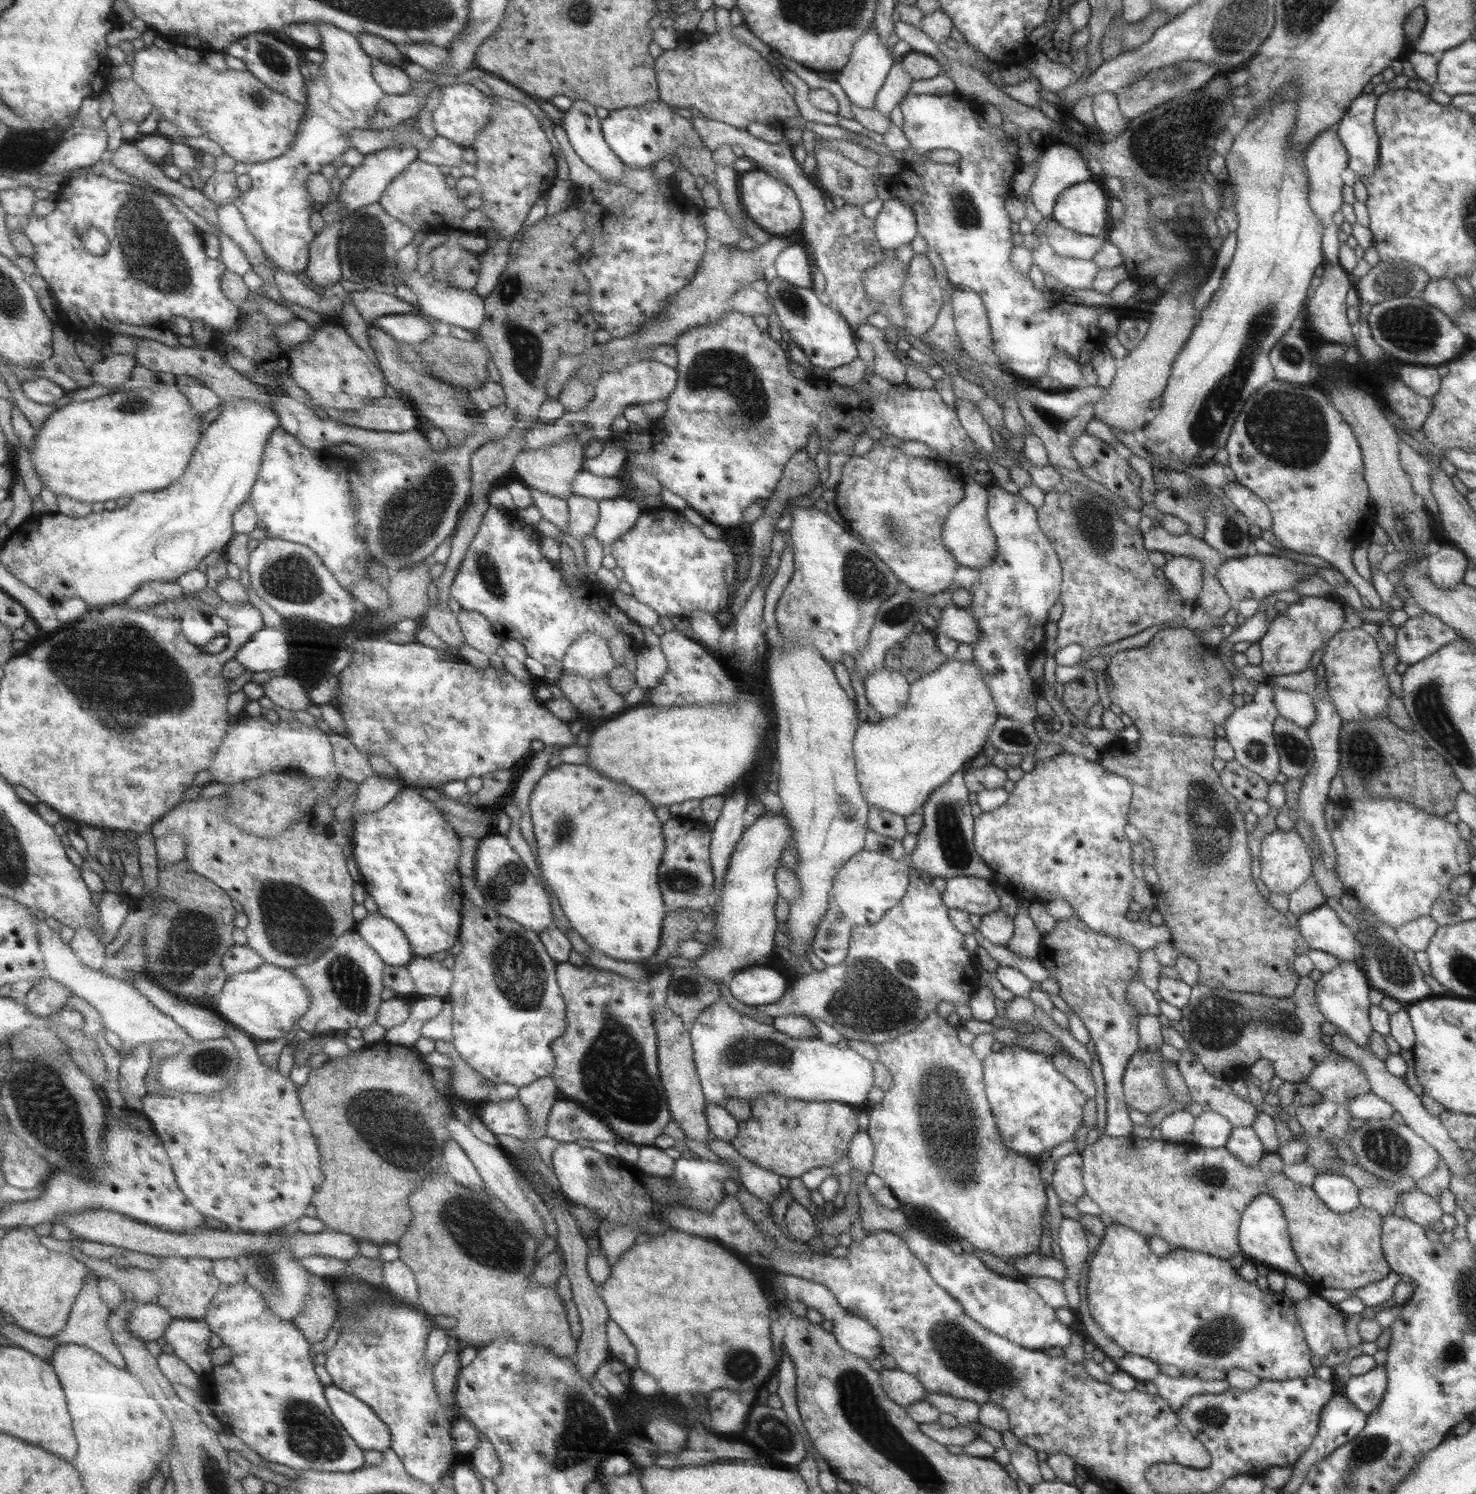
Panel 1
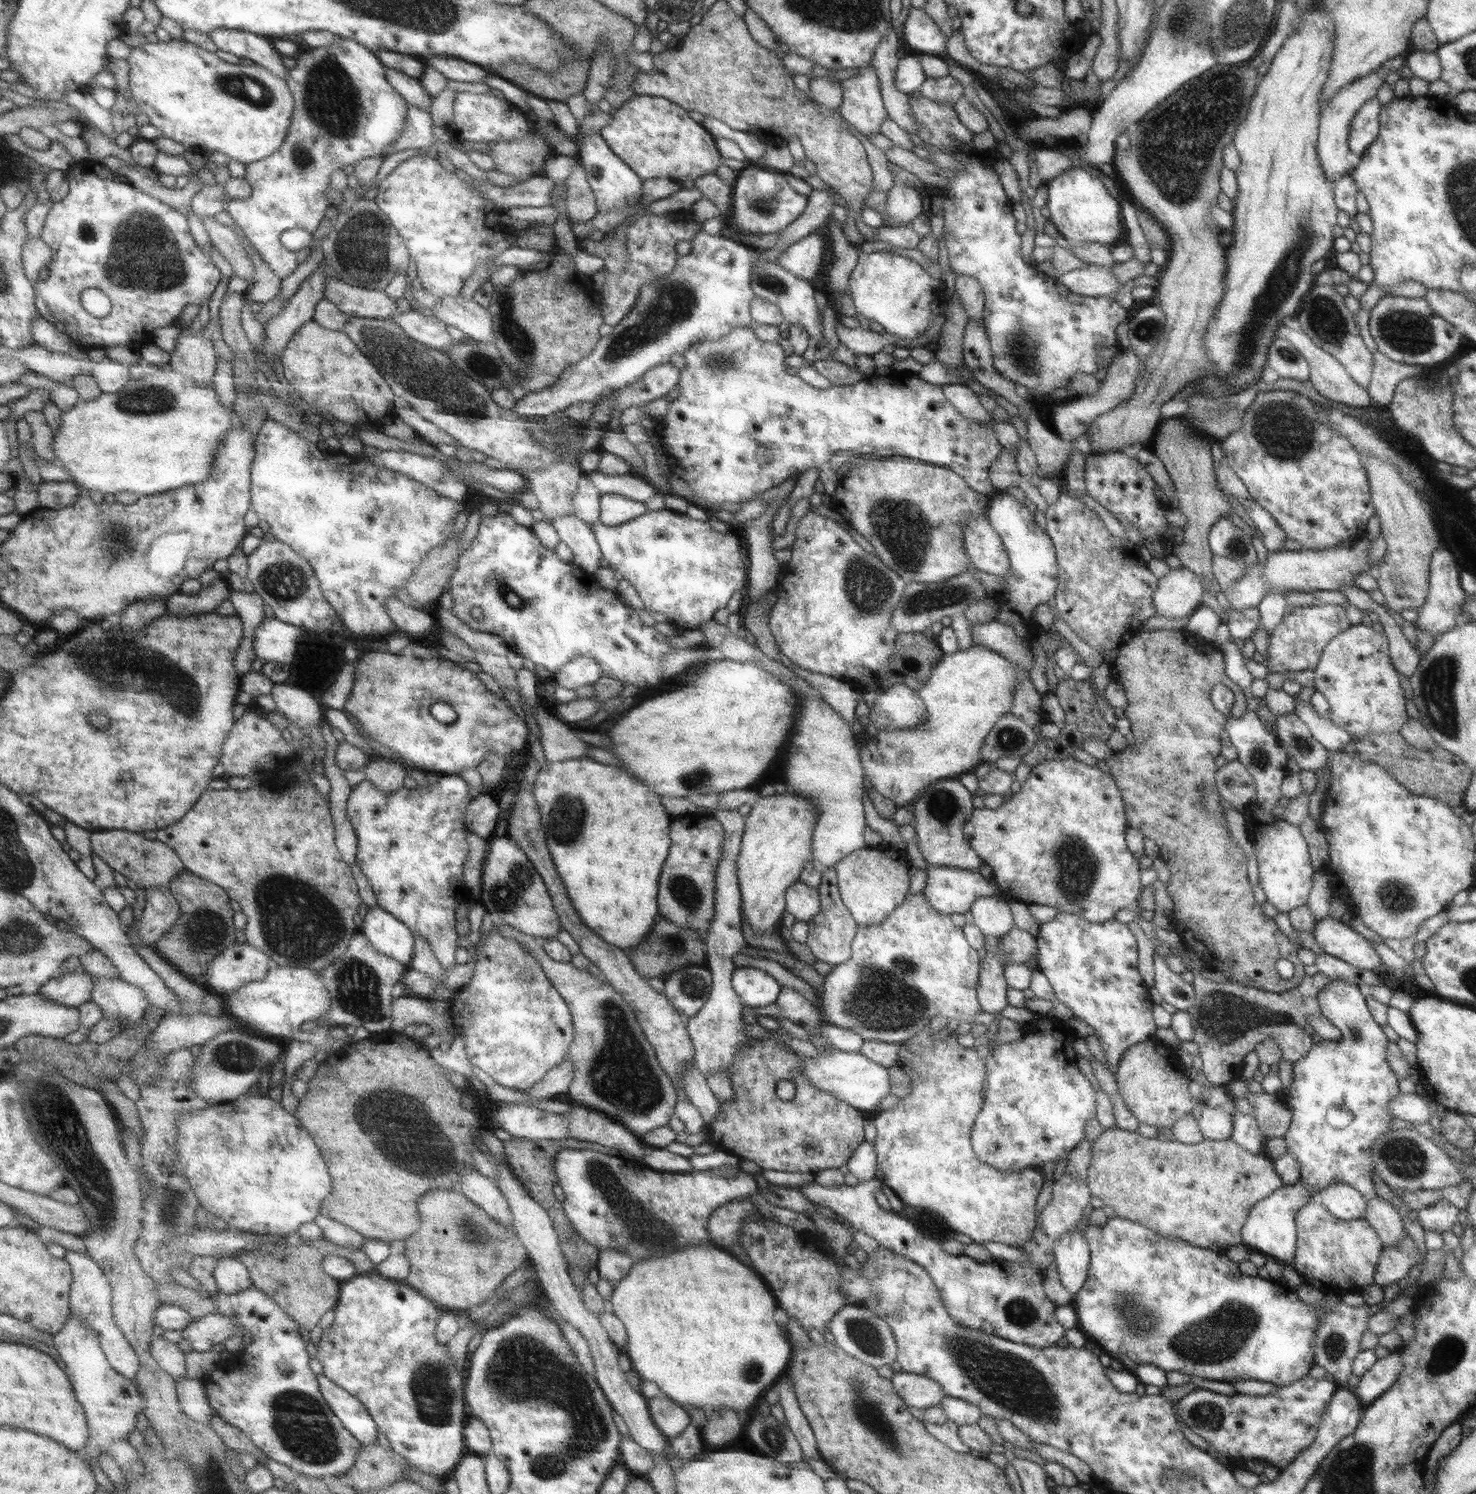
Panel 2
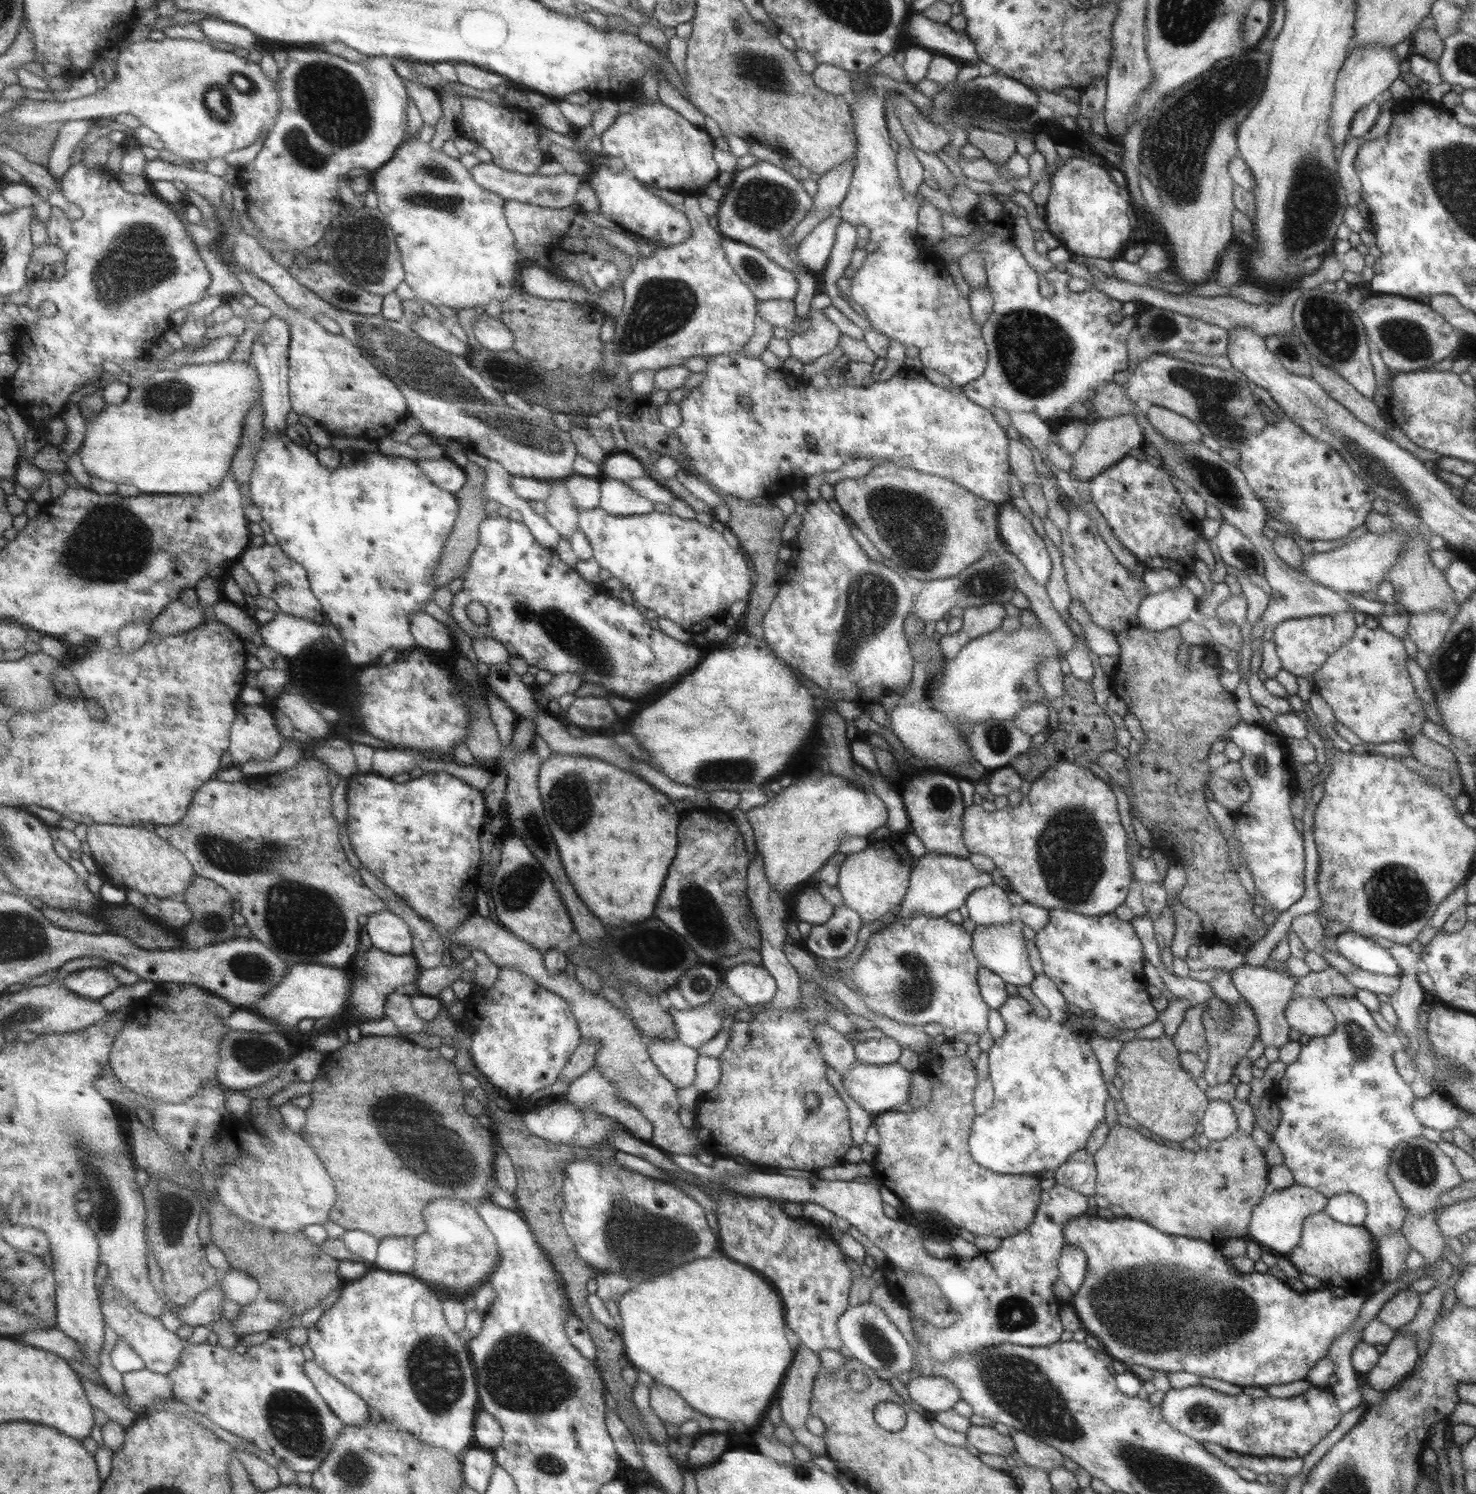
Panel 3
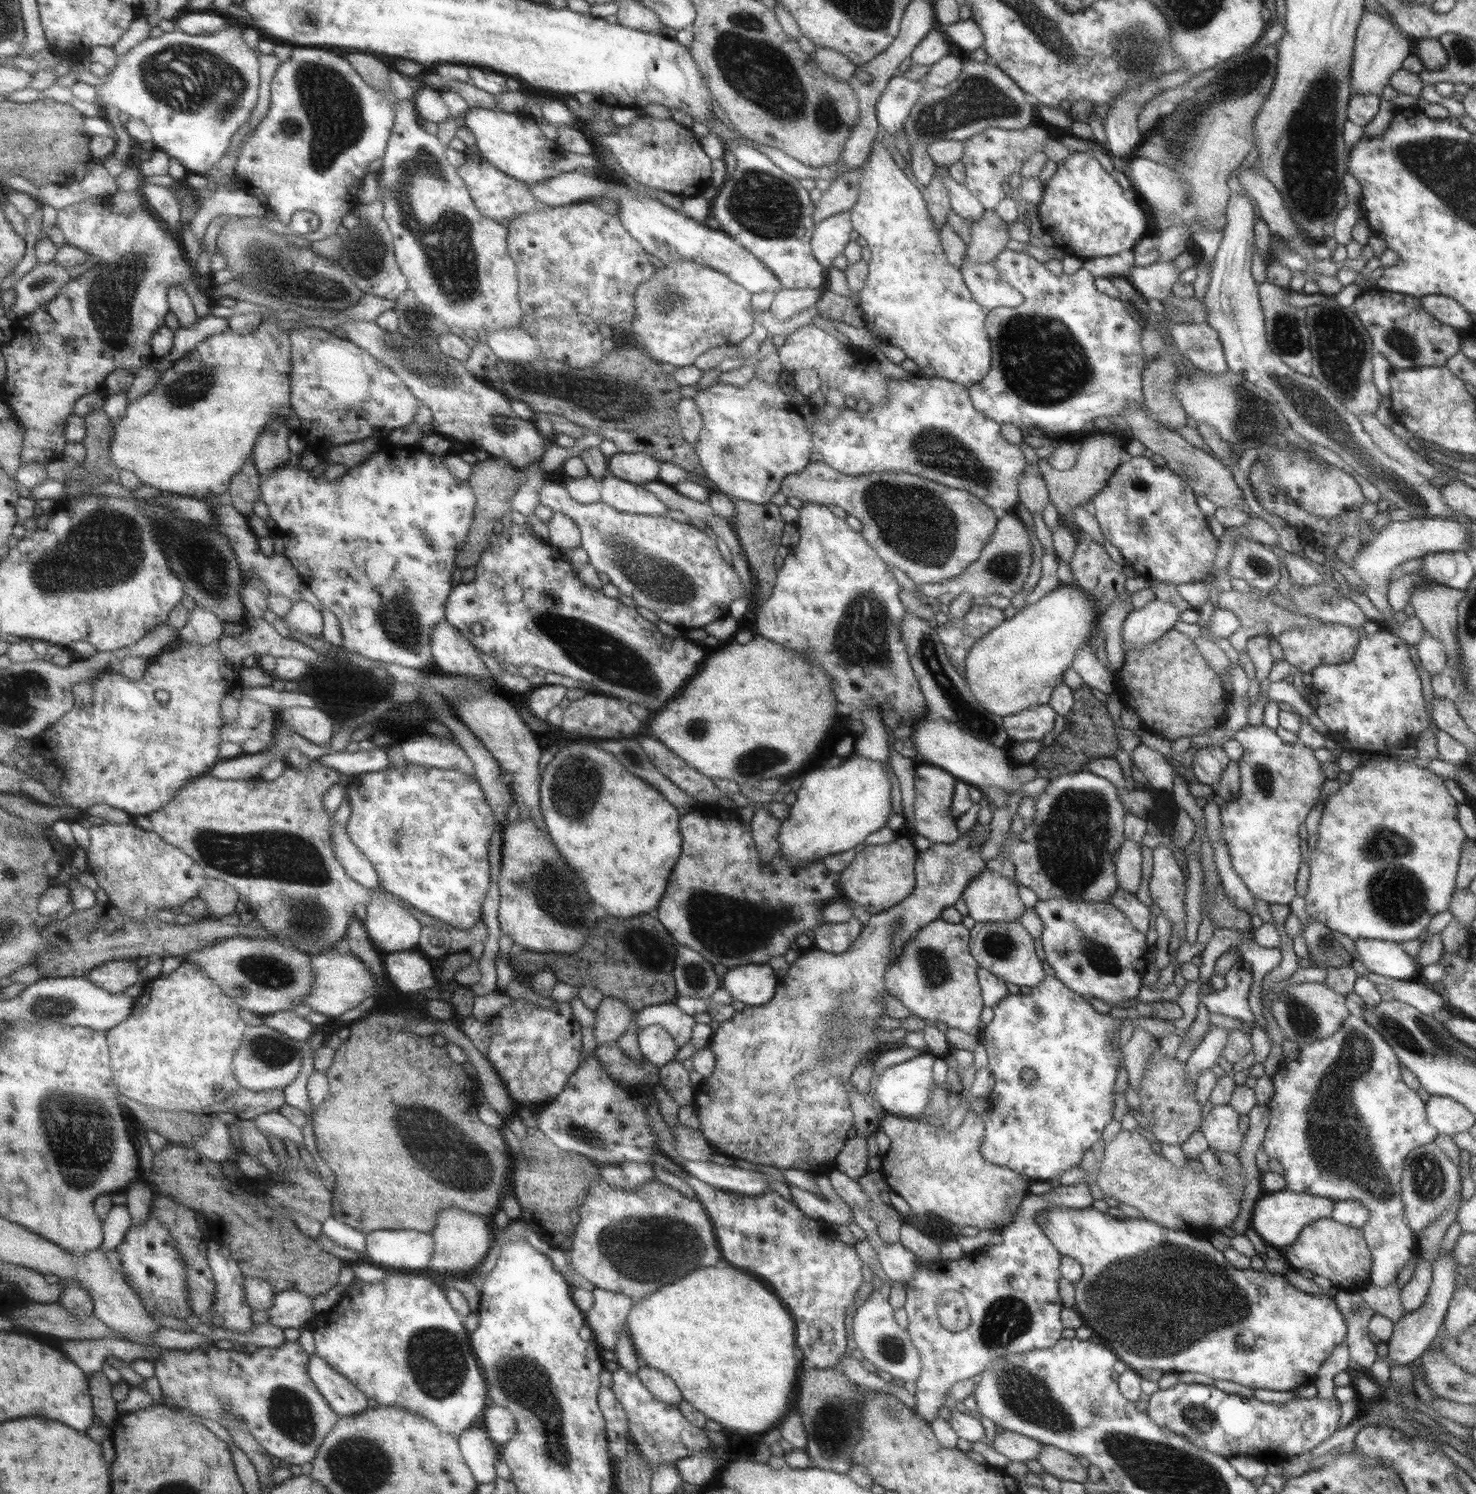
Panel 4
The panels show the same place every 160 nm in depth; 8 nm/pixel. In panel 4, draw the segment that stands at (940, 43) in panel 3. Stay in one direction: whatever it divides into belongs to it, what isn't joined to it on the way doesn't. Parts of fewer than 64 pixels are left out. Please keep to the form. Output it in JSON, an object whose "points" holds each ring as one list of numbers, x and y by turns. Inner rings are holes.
{"points":[[970,18,967,20,958,20,952,24,938,24,946,38,954,46,968,52,976,52,984,43,984,34,978,23]]}

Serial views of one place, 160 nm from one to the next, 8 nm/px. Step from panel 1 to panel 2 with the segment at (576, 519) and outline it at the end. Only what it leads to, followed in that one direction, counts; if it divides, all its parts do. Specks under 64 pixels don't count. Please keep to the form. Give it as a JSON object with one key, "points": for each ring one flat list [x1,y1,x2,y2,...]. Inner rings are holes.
{"points":[[584,474,578,481,578,490,573,500,572,515,593,527,594,522,600,521,600,499,601,492,594,486,594,483,591,483,591,480,586,474]]}

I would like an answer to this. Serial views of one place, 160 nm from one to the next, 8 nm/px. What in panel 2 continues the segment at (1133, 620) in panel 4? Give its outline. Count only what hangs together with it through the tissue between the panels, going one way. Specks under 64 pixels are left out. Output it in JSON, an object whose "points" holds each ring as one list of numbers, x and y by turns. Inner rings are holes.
{"points":[[1186,567,1172,569,1160,580,1152,595,1156,616,1190,617,1203,602,1204,585,1198,575]]}

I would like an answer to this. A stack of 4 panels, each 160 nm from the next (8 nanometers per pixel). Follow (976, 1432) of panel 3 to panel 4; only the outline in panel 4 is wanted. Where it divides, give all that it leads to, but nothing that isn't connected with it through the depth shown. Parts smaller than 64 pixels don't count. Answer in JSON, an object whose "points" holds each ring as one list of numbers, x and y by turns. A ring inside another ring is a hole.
{"points":[[1004,1429,1004,1432,996,1434,990,1447,1004,1454,1010,1461,1025,1463,1026,1460,1036,1460,1043,1446,1045,1444,1035,1438]]}

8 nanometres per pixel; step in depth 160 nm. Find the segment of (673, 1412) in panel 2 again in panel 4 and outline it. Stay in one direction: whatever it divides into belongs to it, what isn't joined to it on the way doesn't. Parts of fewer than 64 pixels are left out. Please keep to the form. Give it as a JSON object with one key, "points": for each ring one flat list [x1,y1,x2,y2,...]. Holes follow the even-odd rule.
{"points":[[644,1366,639,1368,637,1376,641,1381,641,1384,646,1386,646,1389,650,1391,660,1402,666,1402,670,1406,676,1406,684,1400,681,1391,677,1388,676,1384,672,1381,672,1378,668,1378,666,1374,662,1374,660,1370,656,1368,650,1368,650,1366]]}

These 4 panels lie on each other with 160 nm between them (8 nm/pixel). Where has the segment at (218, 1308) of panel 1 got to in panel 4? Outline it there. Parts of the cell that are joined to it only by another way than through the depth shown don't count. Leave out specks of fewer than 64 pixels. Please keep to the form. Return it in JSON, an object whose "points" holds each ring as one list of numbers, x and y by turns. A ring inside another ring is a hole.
{"points":[[288,1342,284,1347,260,1347,255,1353,238,1350,210,1349,166,1350,164,1357,156,1360,157,1378,164,1395,170,1396,178,1407,189,1409,206,1419,214,1420,230,1430,241,1421,259,1441,279,1459,292,1464,313,1463,323,1448,324,1441,343,1419,310,1374,311,1355,300,1342]]}

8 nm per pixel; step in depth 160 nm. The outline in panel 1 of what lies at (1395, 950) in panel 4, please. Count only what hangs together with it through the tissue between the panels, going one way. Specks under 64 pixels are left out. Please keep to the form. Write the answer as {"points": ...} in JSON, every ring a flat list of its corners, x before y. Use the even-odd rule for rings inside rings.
{"points":[[1324,904,1318,906,1316,909,1303,914,1298,917,1298,932,1302,934,1302,938,1308,942,1310,948,1314,950,1323,950,1328,954,1332,954,1339,960,1346,962,1353,962,1359,968,1364,968,1364,960,1362,947,1360,942,1356,942,1356,936,1350,932,1350,929,1342,920,1336,915,1336,912]]}

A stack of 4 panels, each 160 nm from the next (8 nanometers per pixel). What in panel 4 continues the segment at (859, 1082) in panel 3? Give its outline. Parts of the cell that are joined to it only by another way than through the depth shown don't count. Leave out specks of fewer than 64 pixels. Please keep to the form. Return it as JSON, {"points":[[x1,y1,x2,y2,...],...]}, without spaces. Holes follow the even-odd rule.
{"points":[[923,1052,910,1060,888,1067,881,1075,871,1078,869,1092,876,1092,880,1106,888,1114,913,1120,923,1120,926,1107,935,1087,932,1066,937,1055]]}

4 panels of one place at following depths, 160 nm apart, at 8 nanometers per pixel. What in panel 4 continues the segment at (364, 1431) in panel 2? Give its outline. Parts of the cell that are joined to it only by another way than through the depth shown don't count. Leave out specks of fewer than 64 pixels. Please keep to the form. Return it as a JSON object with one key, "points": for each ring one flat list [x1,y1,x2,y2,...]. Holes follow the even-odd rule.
{"points":[[312,1355,309,1369,315,1384,342,1418,362,1414,371,1408,369,1396,322,1356]]}

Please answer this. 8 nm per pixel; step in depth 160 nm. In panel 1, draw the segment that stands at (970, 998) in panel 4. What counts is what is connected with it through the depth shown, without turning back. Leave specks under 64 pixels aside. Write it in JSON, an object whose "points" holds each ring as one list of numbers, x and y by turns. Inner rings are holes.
{"points":[[911,853,904,855,910,870,910,882,900,903,883,914,883,918,870,926,851,928,851,942,845,959,837,965,826,965,821,971,813,970,798,975,780,1001,756,1008,768,1016,808,1015,833,1026,846,1039,882,1044,912,1032,928,1014,937,1011,942,1001,955,1009,969,1003,979,985,978,963,975,951,965,946,965,935,950,920,949,909,942,903,942,894,924,879,912,866]]}

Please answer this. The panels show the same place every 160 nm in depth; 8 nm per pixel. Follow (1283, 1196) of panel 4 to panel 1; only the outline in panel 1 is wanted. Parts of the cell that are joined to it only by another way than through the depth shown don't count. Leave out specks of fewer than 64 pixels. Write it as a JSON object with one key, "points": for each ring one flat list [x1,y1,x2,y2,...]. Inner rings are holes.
{"points":[[1266,1191,1261,1192,1242,1213,1239,1226,1239,1243,1241,1252,1247,1256,1248,1261,1256,1264,1264,1264,1270,1270,1279,1270,1287,1276,1299,1278,1302,1282,1308,1284,1315,1282,1315,1280,1304,1270,1304,1267,1300,1264,1294,1249,1292,1248,1288,1221,1286,1220,1284,1209,1281,1207,1280,1201,1277,1198,1274,1198,1270,1193]]}

